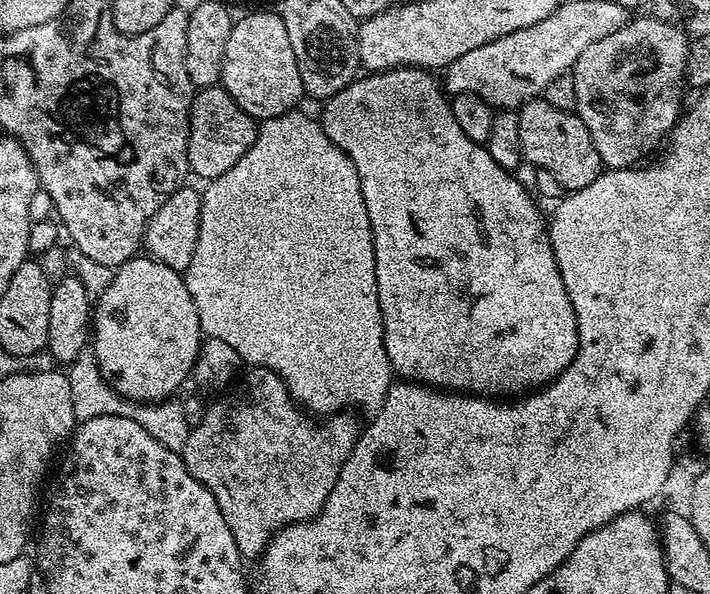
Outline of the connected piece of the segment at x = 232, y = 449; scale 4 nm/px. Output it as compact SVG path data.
M252 370L249 372L252 373L248 376L248 389L229 408L223 408L220 404L209 403L204 409L202 422L191 425L188 437L186 438L186 446L182 453L182 459L190 475L202 486L206 486L206 490L210 490L210 494L214 494L214 502L218 502L218 510L222 510L222 518L226 518L226 526L234 538L236 549L240 551L241 557L248 558L248 556L253 556L253 558L256 558L263 553L268 541L281 528L286 527L287 524L302 524L309 520L315 520L316 515L324 509L326 498L330 498L330 490L334 490L334 486L340 477L342 466L348 461L352 447L356 444L358 428L355 428L352 424L347 424L344 420L340 420L344 418L336 414L327 417L323 422L316 422L320 424L311 424L307 420L307 418L309 419L307 415L304 415L305 417L300 416L298 412L300 410L290 399L287 389L272 373L263 370Z

